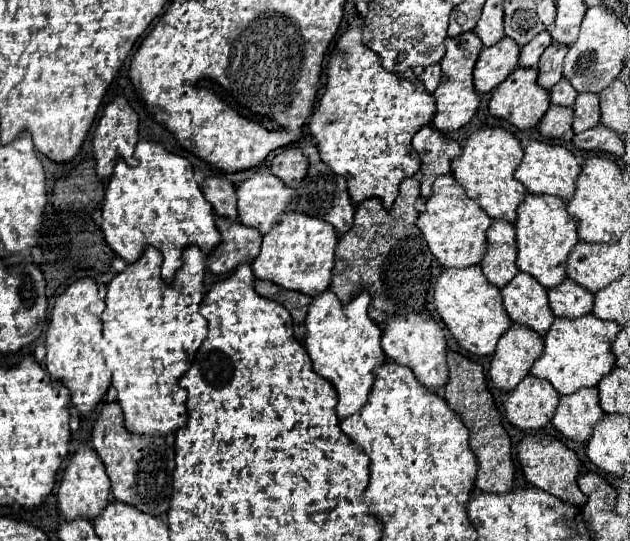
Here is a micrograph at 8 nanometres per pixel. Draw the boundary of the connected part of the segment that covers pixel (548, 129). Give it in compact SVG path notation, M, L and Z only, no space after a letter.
M549 106L549 110L545 112L543 120L539 122L539 134L545 140L569 142L573 138L571 122L573 122L573 110L571 108Z

